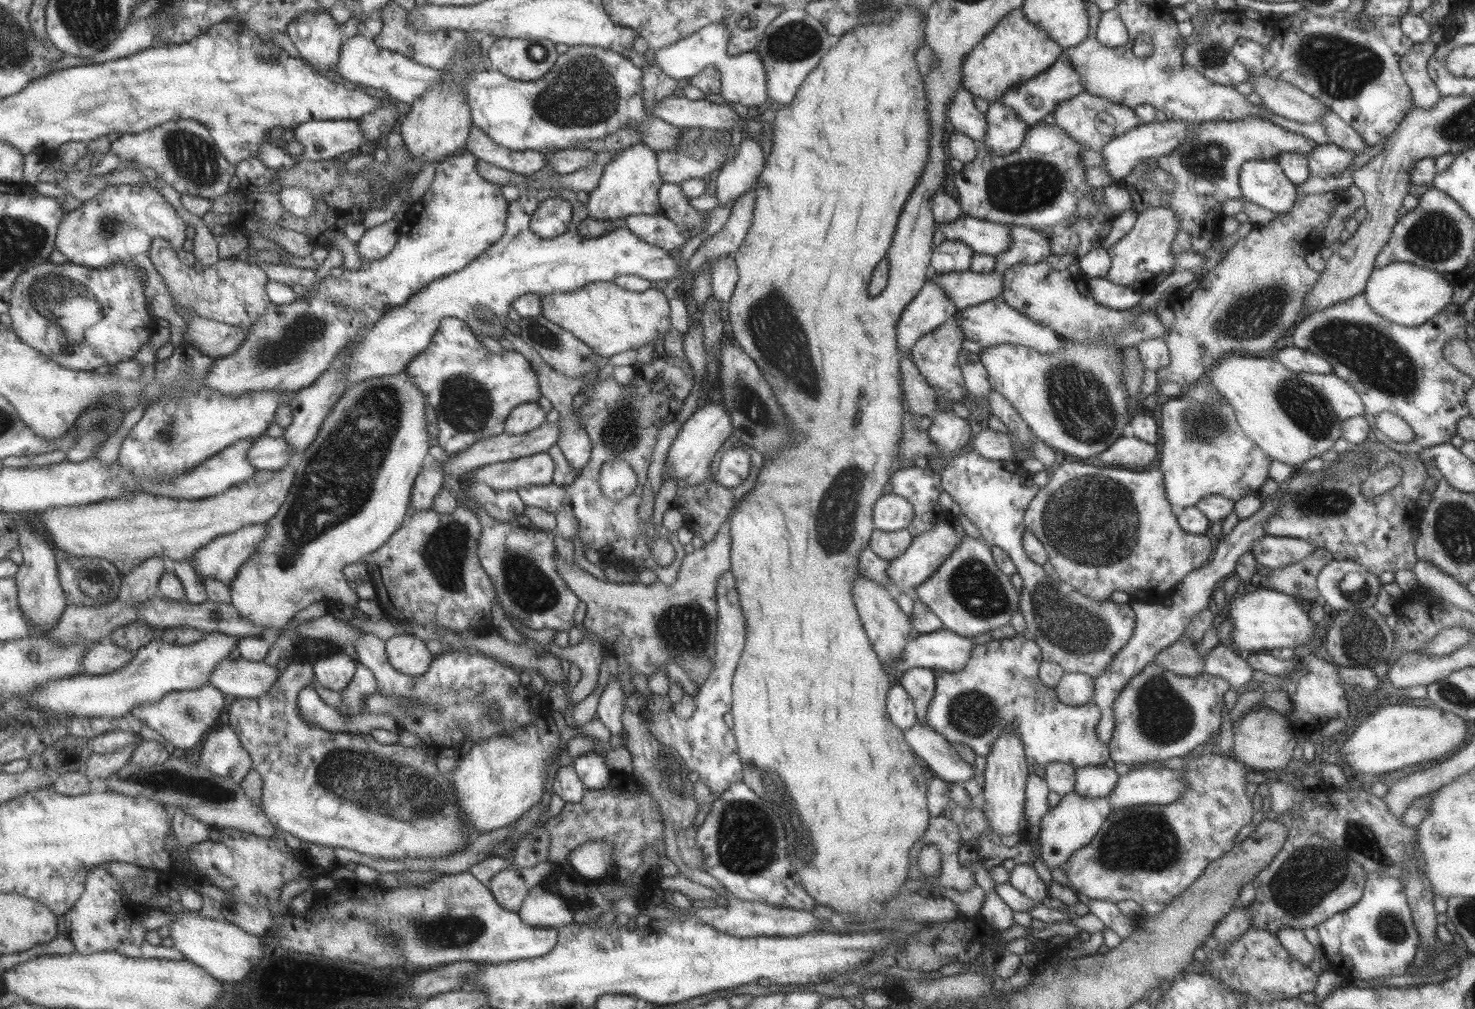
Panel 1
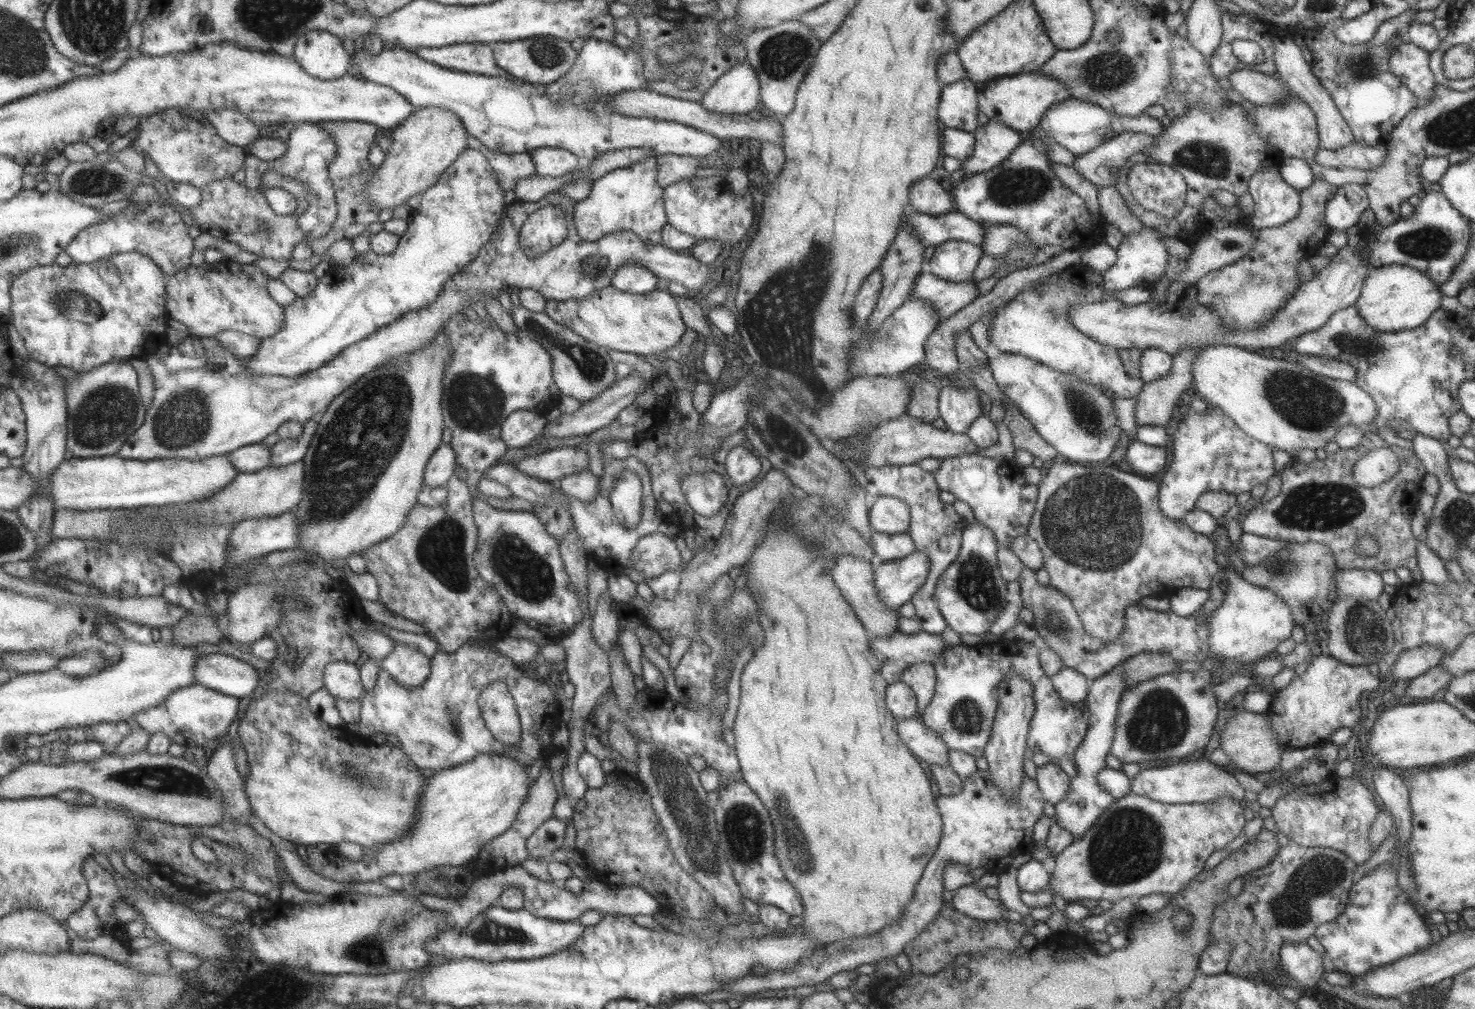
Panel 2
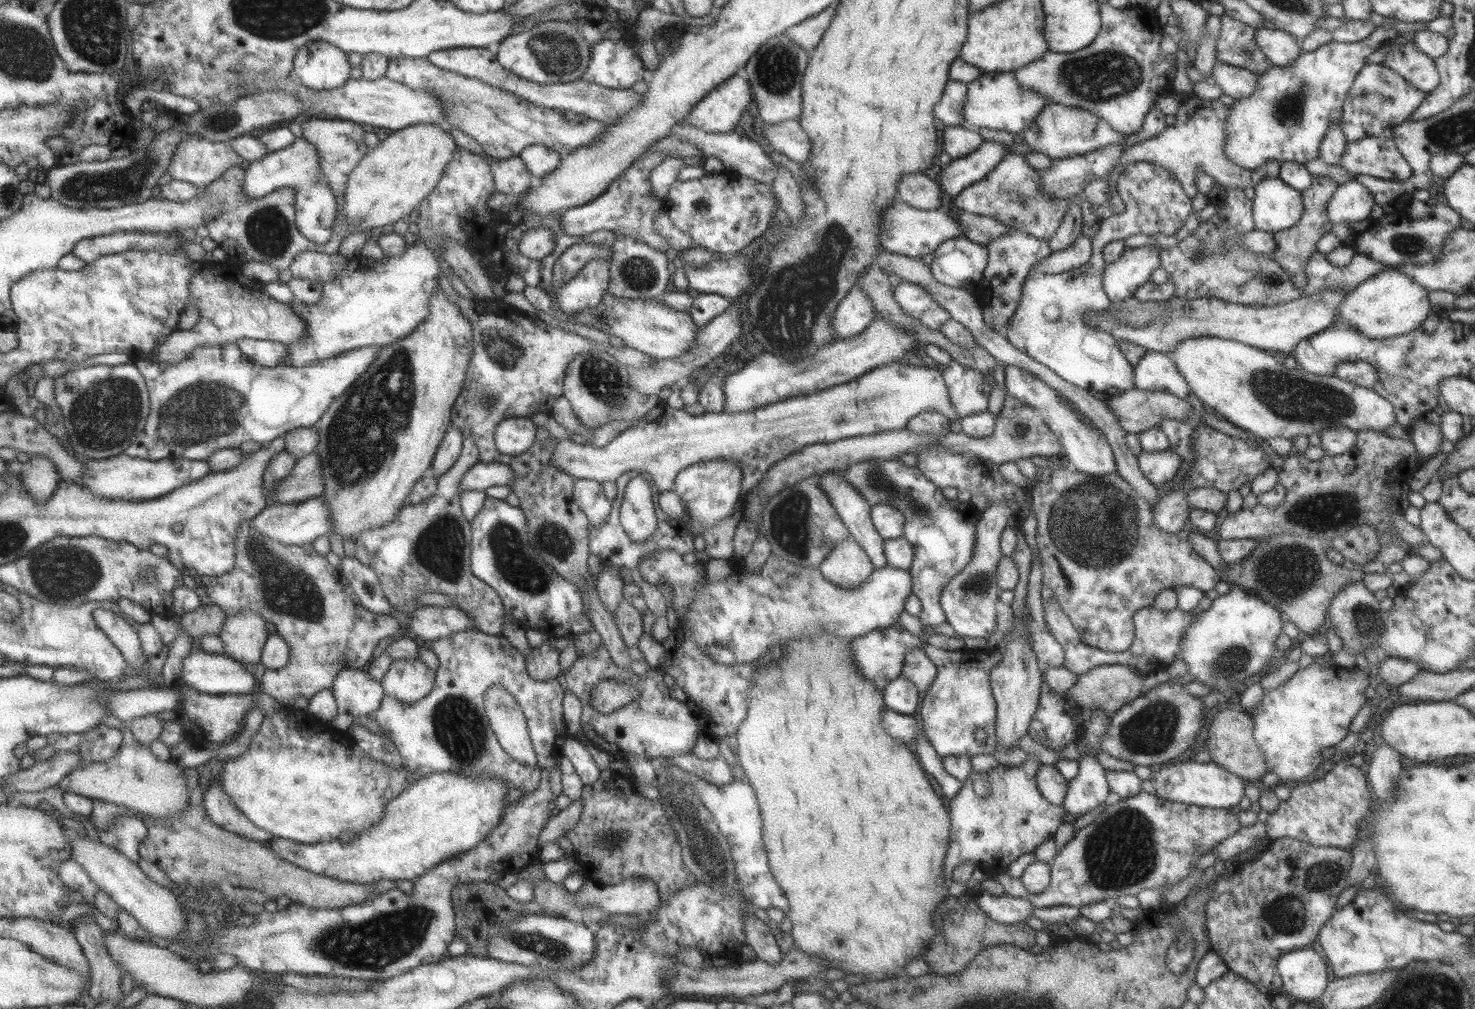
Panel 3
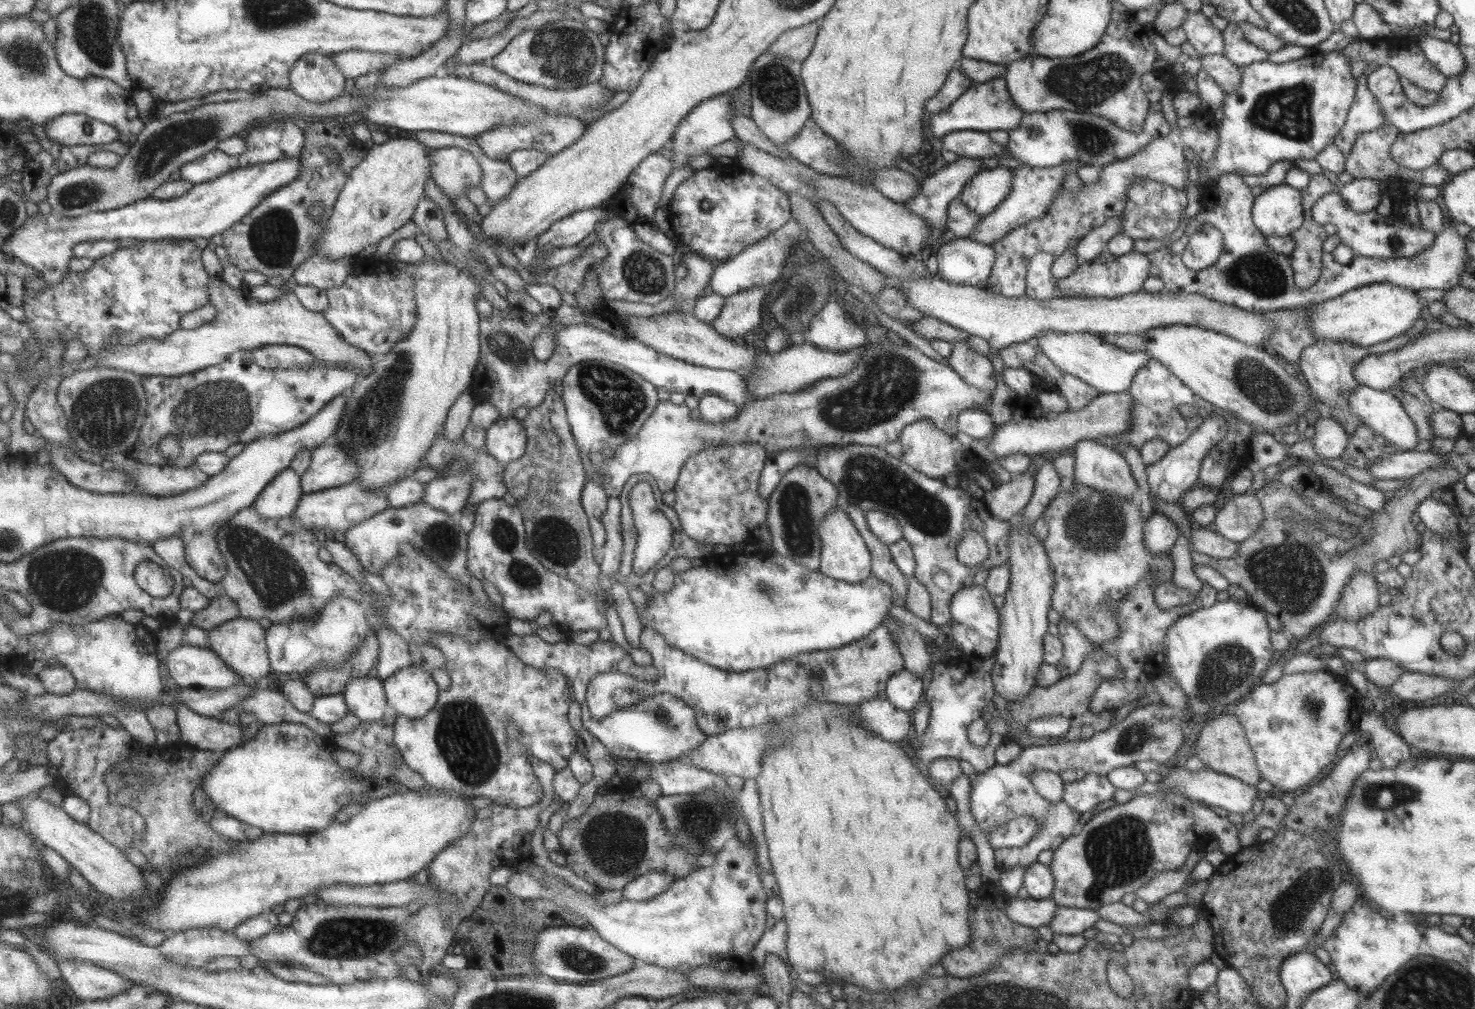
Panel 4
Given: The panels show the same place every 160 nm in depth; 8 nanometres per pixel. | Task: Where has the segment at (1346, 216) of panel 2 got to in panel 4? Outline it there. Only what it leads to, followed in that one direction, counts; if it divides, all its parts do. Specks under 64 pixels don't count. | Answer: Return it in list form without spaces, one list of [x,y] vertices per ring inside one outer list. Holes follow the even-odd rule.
[[[1371,178],[1353,179],[1339,186],[1339,195],[1353,212],[1369,212],[1375,209],[1381,199],[1381,191],[1376,182]]]

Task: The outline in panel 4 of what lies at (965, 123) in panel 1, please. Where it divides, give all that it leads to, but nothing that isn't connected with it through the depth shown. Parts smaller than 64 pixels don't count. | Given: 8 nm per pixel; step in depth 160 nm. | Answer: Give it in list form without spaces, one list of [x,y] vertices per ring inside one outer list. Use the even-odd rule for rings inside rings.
[[[954,67],[949,71],[945,82],[941,85],[941,88],[931,98],[927,98],[924,104],[924,108],[930,112],[930,114],[937,114],[942,110],[945,110],[954,100],[957,100],[961,94],[973,85],[973,80],[965,78]]]

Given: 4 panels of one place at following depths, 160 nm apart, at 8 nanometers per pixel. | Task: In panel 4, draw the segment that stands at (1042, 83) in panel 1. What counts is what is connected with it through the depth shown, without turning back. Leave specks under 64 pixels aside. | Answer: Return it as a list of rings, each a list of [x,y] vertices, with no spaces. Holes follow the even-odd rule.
[[[1003,77],[990,78],[987,82],[974,83],[945,110],[931,114],[930,128],[933,136],[942,138],[945,134],[958,130],[974,130],[988,133],[990,130],[1013,130],[1018,127],[1022,110],[1017,106]]]

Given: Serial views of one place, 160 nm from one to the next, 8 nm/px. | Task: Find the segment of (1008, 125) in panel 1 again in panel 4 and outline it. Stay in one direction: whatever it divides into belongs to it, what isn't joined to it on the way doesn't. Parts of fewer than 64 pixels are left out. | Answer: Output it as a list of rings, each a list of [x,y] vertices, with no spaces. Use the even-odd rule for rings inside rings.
[[[958,157],[954,162],[947,163],[944,168],[936,170],[932,175],[926,175],[922,179],[921,187],[915,193],[915,197],[903,202],[911,212],[922,216],[931,227],[930,238],[926,240],[926,246],[924,246],[926,250],[931,244],[941,244],[947,238],[945,230],[948,217],[946,215],[947,207],[954,198],[959,197],[963,186],[980,171],[980,162],[981,159],[978,158]]]

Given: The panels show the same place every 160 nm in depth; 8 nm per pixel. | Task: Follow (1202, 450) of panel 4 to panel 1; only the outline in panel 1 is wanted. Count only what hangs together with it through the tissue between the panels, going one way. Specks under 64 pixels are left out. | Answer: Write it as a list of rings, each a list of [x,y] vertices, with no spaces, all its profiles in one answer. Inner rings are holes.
[[[1125,433],[1121,438],[1117,438],[1111,446],[1103,452],[1097,454],[1097,459],[1103,464],[1125,464],[1125,467],[1143,467],[1149,465],[1155,459],[1157,448],[1155,445],[1142,442],[1133,437],[1130,433]]]

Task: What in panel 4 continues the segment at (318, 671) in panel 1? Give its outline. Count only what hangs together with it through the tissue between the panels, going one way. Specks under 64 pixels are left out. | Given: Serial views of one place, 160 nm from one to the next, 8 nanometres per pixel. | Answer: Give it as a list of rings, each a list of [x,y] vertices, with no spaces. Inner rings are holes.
[[[355,678],[348,682],[344,692],[350,712],[361,721],[378,721],[389,708],[384,680]]]

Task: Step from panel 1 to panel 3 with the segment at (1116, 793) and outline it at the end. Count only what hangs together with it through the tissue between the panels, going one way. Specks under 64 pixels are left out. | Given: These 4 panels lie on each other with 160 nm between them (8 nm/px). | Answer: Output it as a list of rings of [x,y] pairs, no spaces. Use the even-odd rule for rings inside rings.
[[[1194,759],[1179,761],[1172,765],[1161,767],[1141,781],[1141,791],[1149,794],[1187,804],[1193,807],[1207,809],[1229,809],[1243,798],[1245,780],[1236,774],[1227,772],[1213,761],[1201,763]]]

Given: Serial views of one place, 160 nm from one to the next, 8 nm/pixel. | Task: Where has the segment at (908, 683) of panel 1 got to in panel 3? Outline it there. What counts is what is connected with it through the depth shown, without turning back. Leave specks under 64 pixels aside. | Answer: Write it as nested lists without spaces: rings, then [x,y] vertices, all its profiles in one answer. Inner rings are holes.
[[[912,648],[905,656],[901,677],[915,685],[917,692],[923,694],[935,679],[937,668],[927,658],[923,648]]]

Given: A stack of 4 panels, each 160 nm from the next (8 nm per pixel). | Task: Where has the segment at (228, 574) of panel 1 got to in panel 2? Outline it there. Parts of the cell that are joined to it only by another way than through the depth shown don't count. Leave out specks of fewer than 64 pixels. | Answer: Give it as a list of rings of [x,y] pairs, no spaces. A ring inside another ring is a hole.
[[[294,510],[281,516],[266,516],[265,518],[250,518],[242,521],[233,530],[231,540],[228,543],[228,569],[238,564],[244,564],[252,558],[264,556],[275,550],[287,550],[287,548],[299,548],[301,541],[301,529],[294,513]]]

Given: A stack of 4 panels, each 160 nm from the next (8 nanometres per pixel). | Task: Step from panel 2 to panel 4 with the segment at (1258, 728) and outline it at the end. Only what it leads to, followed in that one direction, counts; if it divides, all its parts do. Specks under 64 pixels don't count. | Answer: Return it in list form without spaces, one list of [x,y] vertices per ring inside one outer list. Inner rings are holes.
[[[1221,714],[1219,718],[1215,718],[1209,724],[1201,726],[1195,743],[1194,755],[1205,767],[1236,778],[1249,786],[1255,787],[1257,782],[1262,780],[1256,767],[1254,752],[1248,743],[1248,738],[1245,736],[1245,731],[1237,717],[1231,716],[1231,714]]]

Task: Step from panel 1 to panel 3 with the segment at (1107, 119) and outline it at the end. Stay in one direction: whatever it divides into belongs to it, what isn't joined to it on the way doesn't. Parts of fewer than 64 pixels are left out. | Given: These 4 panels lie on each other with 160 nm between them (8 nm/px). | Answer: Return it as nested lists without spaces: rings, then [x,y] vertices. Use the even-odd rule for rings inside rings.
[[[1048,102],[1039,111],[1034,123],[1021,132],[1020,135],[1023,142],[1029,147],[1055,160],[1085,154],[1107,145],[1125,145],[1128,147],[1142,140],[1153,138],[1166,127],[1164,116],[1165,114],[1156,106],[1152,106],[1145,115],[1140,129],[1137,132],[1124,135],[1117,132],[1106,120],[1099,118],[1088,110]]]

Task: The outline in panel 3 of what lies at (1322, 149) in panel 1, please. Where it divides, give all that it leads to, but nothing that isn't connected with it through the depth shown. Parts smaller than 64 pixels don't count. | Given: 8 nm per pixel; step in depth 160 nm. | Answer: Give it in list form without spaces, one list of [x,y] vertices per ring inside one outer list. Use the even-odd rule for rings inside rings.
[[[1367,136],[1346,143],[1337,165],[1351,174],[1366,174],[1383,180],[1405,180],[1411,169],[1391,138]]]

